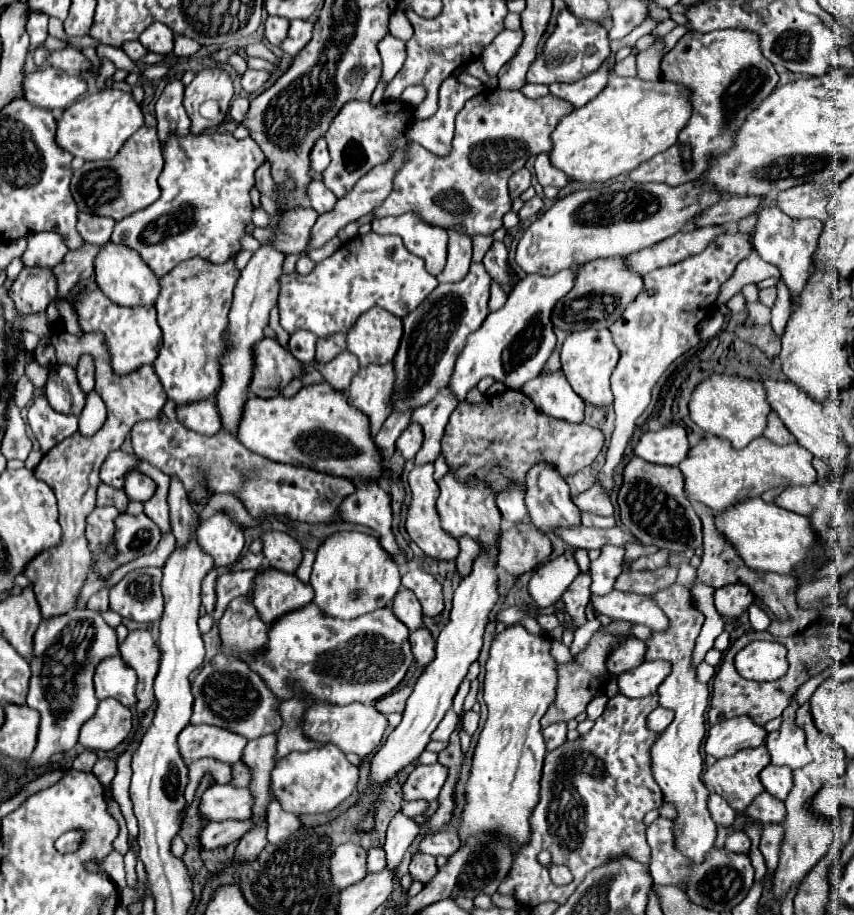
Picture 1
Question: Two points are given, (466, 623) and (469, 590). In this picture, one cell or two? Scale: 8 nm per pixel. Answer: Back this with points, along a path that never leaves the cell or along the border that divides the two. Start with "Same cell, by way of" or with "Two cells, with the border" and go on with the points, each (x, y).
Same cell, by way of (461, 614)

